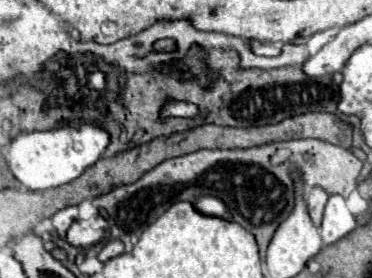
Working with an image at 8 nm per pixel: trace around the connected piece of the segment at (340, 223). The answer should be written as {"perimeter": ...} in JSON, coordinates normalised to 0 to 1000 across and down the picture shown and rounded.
{"perimeter":[[[887,705],[876,755],[871,755],[871,791],[860,813],[860,849],[871,878],[898,878],[935,849],[957,820],[957,791],[930,748],[930,727],[919,705]]]}

